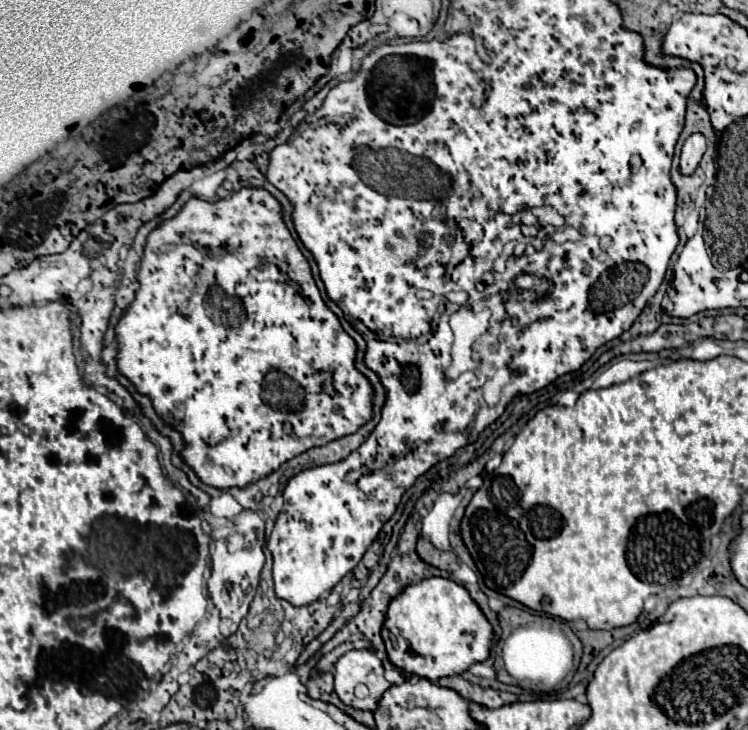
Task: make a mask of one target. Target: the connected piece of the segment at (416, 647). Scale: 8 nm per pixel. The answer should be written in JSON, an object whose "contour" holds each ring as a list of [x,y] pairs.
{"contour":[[[425,578],[417,584],[409,584],[391,600],[385,624],[381,628],[381,636],[383,636],[385,648],[393,666],[409,674],[417,674],[421,678],[437,682],[443,676],[463,674],[471,664],[487,660],[493,628],[483,616],[481,608],[475,604],[475,600],[469,596],[469,592],[463,586],[459,586],[457,582],[449,578]]]}

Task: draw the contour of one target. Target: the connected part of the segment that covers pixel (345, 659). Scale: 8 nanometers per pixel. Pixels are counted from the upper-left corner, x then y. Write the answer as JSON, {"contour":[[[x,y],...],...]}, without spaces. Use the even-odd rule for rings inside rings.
{"contour":[[[351,650],[343,654],[335,664],[335,692],[343,704],[361,708],[361,710],[375,710],[377,698],[391,686],[383,678],[383,664],[371,650]],[[363,682],[369,688],[367,698],[355,696],[355,686]]]}

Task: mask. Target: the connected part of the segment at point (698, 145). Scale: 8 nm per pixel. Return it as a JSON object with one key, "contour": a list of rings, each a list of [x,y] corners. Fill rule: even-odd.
{"contour":[[[697,132],[697,134],[691,134],[685,144],[683,144],[683,150],[681,150],[681,172],[683,174],[693,174],[697,164],[701,162],[703,154],[707,150],[707,138]]]}

